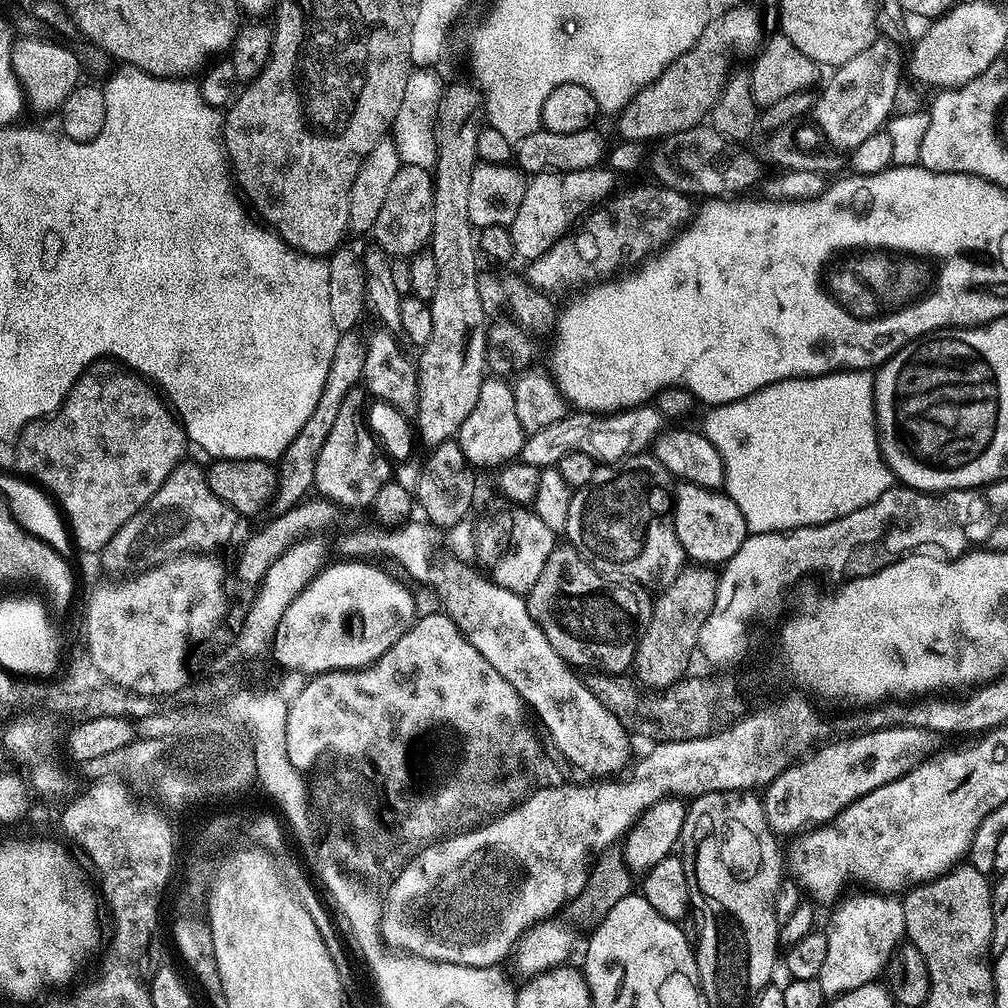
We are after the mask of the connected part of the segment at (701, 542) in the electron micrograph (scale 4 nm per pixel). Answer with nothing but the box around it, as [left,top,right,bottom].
[672,482,750,566]

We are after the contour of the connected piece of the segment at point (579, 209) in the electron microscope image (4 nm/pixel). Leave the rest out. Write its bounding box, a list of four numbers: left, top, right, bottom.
[510,166,617,262]

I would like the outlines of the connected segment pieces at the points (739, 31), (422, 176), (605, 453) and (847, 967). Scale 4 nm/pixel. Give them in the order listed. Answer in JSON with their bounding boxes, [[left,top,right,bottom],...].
[[616,4,766,142],[371,163,434,258],[519,406,662,464],[818,895,905,998]]

